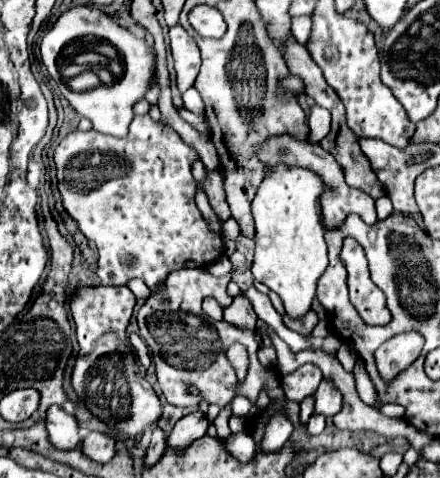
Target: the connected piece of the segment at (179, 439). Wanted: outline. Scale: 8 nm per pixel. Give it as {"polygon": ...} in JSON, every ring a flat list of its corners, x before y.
{"polygon":[[200,411,182,417,174,425,172,433,168,435,168,447,172,447,172,449,186,449,188,445,192,445,192,441,196,441,202,435,206,435,206,427,208,427,206,415,202,415]]}

